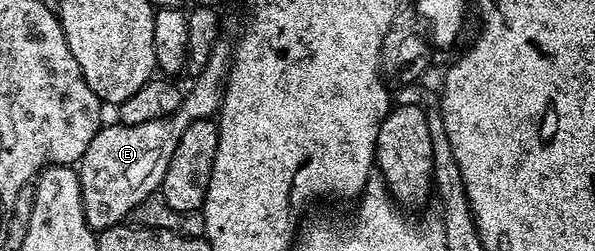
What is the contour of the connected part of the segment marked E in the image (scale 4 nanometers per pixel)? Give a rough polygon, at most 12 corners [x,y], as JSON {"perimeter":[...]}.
{"perimeter":[[220,43],[169,117],[107,124],[76,179],[95,231],[161,186],[196,119],[213,118],[232,60]]}

